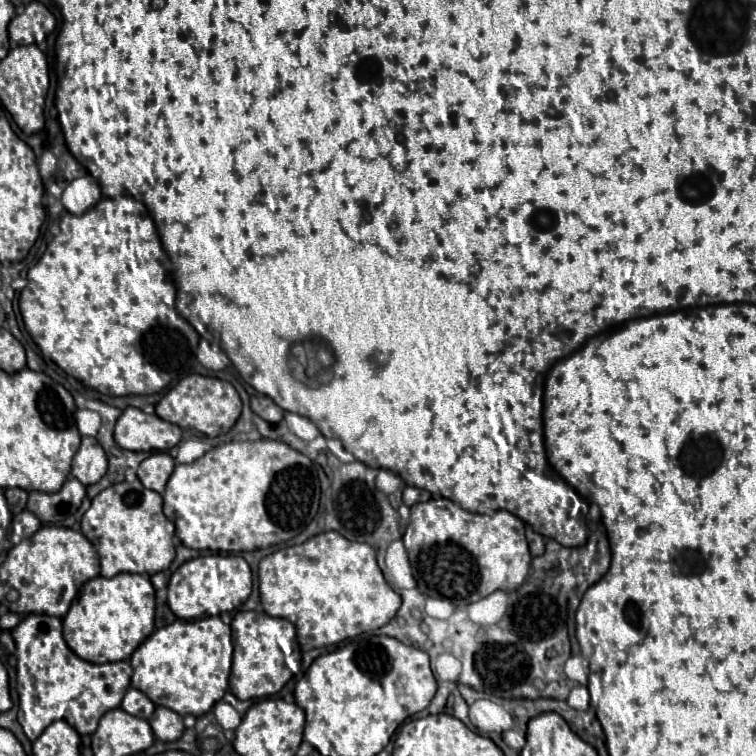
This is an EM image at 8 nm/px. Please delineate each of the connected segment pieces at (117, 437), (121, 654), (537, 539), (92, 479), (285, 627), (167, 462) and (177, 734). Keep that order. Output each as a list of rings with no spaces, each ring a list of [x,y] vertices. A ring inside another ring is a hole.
[[[138,407],[124,409],[114,427],[114,441],[128,451],[168,451],[180,443],[182,435],[178,425],[148,415]]]
[[[118,573],[112,579],[94,577],[82,585],[78,597],[72,601],[66,617],[62,619],[64,625],[64,641],[68,647],[82,659],[90,663],[114,663],[124,661],[132,655],[132,651],[154,631],[154,587],[146,575],[136,573]]]
[[[526,527],[526,539],[528,539],[528,543],[530,543],[530,553],[532,553],[532,557],[542,555],[542,551],[544,551],[544,537],[538,535],[536,531],[532,531],[530,527]]]
[[[82,437],[82,445],[72,461],[72,475],[82,485],[92,485],[104,477],[108,469],[106,453],[94,437]]]
[[[238,611],[230,627],[234,646],[230,691],[238,699],[276,695],[290,681],[292,674],[297,675],[301,671],[301,650],[296,628],[288,620],[270,617],[262,611]]]
[[[152,453],[146,457],[138,467],[138,479],[146,489],[162,493],[166,487],[166,481],[170,479],[174,471],[176,461],[168,453]]]
[[[156,707],[154,715],[148,721],[160,741],[178,741],[184,733],[182,717],[168,707]]]

